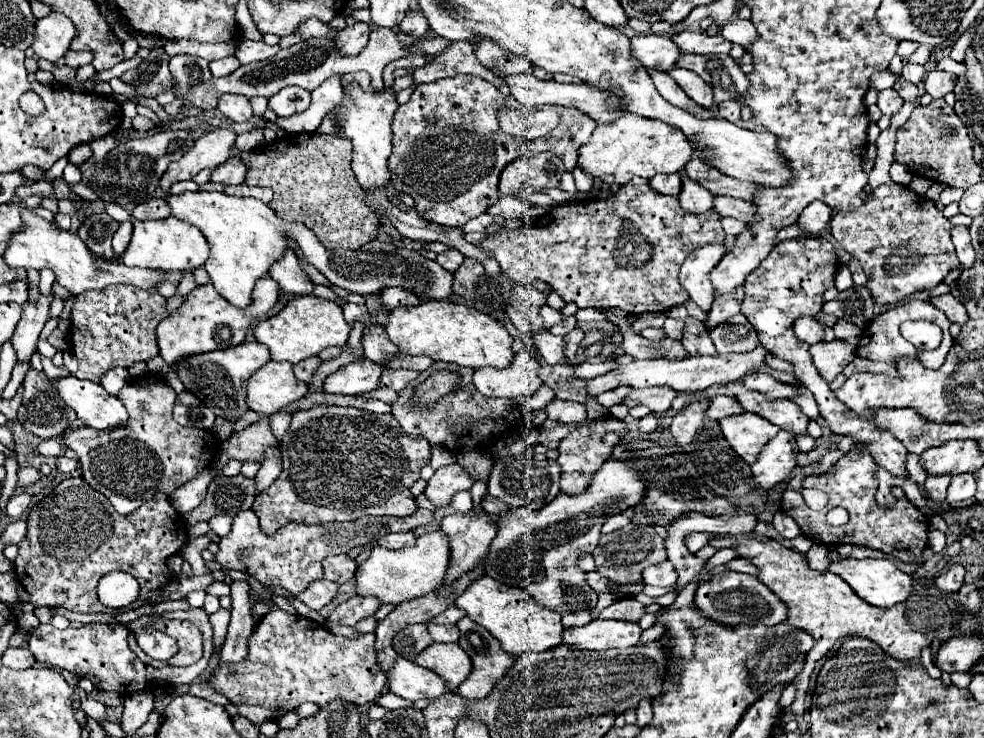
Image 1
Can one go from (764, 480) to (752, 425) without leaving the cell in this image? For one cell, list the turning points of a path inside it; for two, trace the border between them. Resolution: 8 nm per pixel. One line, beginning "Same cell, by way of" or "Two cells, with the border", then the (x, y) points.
Two cells, with the border (750, 465), (753, 465), (758, 460), (762, 449), (782, 431)

